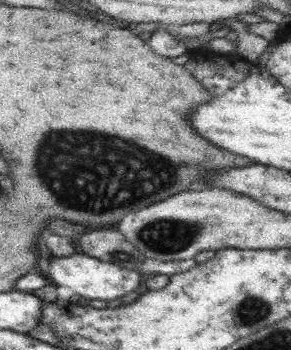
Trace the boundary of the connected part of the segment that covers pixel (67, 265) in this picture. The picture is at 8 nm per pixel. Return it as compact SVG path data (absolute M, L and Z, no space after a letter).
M74 253L70 257L55 257L49 263L48 272L44 275L48 277L50 283L57 286L70 287L76 295L81 295L87 299L92 299L94 303L102 303L110 301L116 304L123 295L128 295L132 291L136 291L140 287L141 273L136 270L120 267L115 263L105 262L96 259L84 253Z

